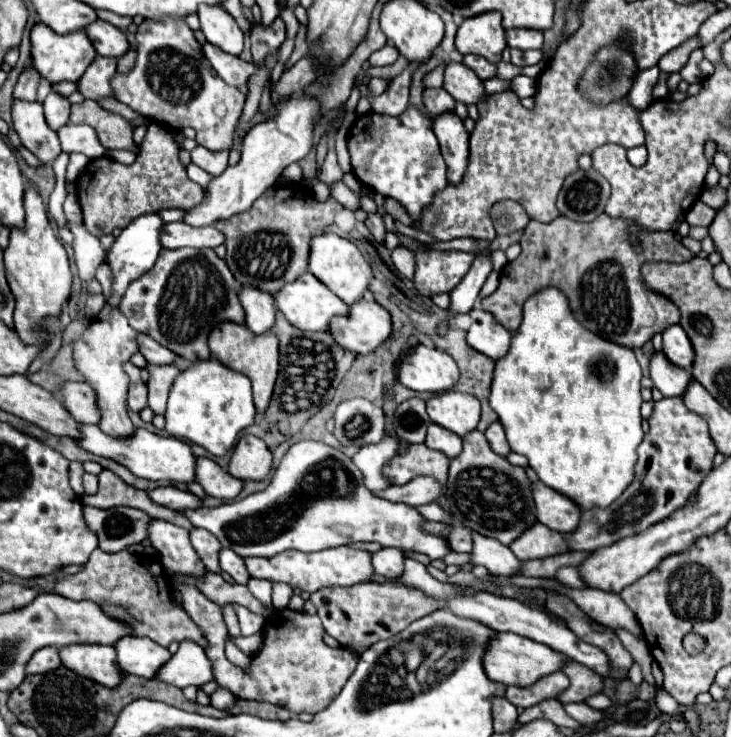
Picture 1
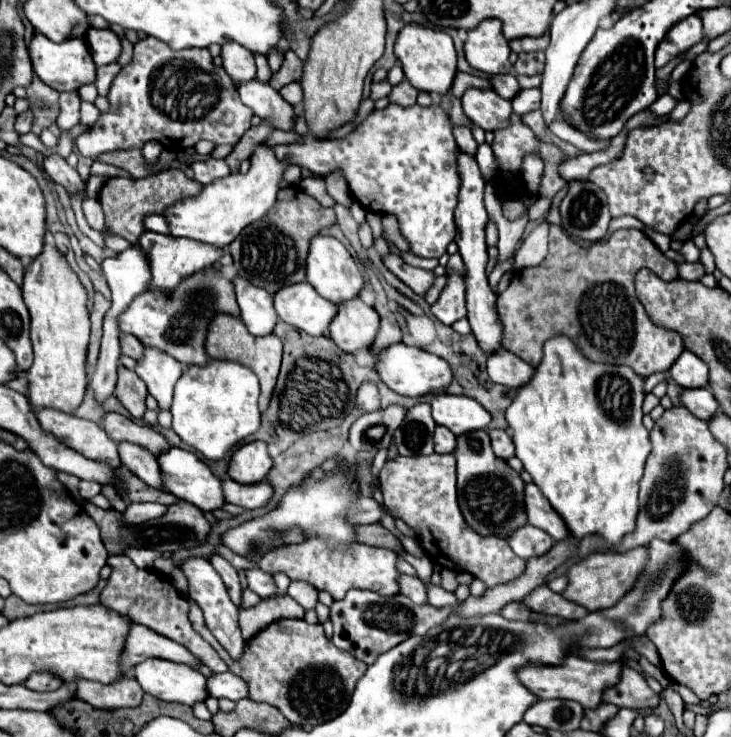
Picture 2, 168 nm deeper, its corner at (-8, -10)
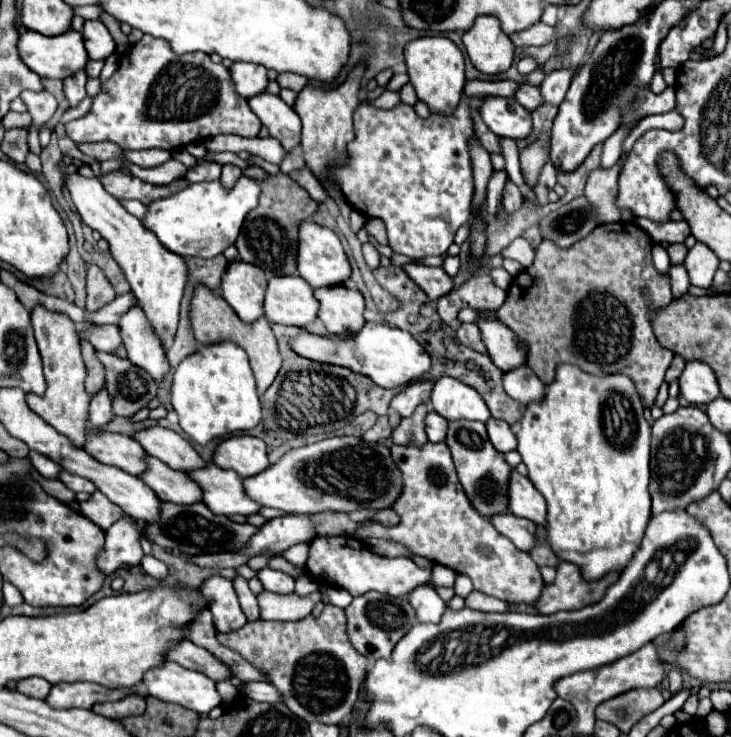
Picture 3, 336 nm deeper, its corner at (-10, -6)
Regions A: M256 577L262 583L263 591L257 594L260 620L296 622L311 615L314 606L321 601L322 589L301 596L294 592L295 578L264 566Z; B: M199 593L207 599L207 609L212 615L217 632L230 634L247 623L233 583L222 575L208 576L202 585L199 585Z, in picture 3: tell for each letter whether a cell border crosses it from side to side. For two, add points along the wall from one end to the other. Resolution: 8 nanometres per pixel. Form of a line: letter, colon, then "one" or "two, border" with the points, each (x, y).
A: two, border (263, 590), (279, 593), (293, 592)
B: one

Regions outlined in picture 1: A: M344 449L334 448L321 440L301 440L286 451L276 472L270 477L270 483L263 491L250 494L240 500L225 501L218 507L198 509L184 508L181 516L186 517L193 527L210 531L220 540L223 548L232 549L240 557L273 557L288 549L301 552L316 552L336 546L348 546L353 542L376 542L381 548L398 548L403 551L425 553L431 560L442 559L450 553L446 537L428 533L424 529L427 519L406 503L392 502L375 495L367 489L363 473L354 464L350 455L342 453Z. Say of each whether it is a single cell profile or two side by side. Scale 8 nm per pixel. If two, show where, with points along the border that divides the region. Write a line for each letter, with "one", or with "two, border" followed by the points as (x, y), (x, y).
A: one

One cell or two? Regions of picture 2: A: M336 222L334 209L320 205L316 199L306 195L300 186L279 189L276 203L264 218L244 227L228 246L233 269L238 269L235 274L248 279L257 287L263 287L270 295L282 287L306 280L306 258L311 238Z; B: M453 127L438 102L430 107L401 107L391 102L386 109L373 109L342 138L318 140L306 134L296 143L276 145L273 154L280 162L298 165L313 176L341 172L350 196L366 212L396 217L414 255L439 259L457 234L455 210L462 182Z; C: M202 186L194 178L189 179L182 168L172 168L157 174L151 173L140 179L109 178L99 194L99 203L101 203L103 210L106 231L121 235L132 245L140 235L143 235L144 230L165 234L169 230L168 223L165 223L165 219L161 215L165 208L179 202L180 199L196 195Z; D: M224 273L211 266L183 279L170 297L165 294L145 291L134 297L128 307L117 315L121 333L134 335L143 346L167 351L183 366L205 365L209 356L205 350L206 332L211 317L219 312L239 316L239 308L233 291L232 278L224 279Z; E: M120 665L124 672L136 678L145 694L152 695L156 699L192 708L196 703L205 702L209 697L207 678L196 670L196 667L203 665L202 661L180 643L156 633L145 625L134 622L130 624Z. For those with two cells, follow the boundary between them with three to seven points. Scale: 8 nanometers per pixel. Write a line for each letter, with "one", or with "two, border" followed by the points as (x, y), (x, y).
A: one
B: one
C: two, border (160, 214), (148, 213), (142, 220), (145, 229)
D: one
E: two, border (195, 669), (187, 664), (150, 657), (140, 661), (131, 673)

